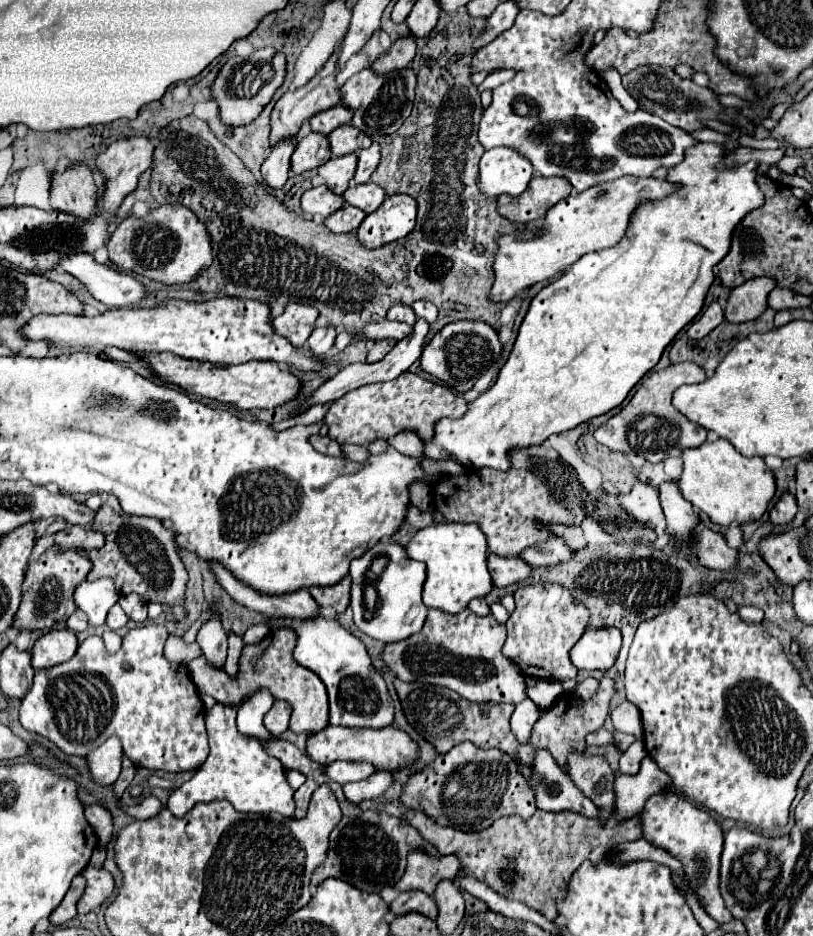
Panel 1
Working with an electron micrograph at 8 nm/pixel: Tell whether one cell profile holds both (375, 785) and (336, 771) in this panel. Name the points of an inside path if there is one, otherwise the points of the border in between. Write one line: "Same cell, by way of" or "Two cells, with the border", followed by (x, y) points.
Two cells, with the border (342, 786), (345, 785), (345, 783), (357, 782), (362, 781), (363, 779), (367, 779), (367, 777), (374, 775), (378, 770)

